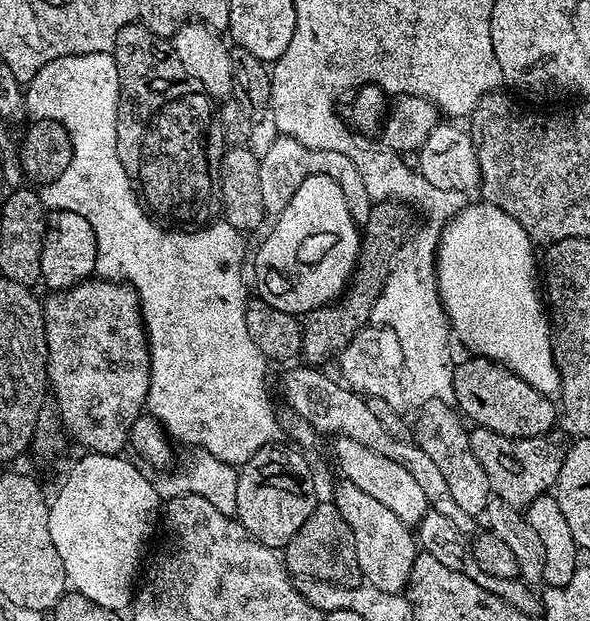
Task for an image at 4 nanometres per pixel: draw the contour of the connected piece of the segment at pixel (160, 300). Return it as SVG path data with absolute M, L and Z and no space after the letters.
M112 52L81 53L69 57L57 57L57 61L49 61L49 65L41 65L37 73L25 85L26 114L32 120L48 119L65 125L69 139L73 141L73 161L69 161L69 169L57 177L57 181L42 184L39 196L43 206L51 211L68 211L81 213L89 225L93 225L93 233L97 237L97 261L95 275L101 279L122 281L135 288L139 294L139 307L143 311L143 321L147 325L147 345L151 349L151 376L149 377L149 393L147 394L146 410L163 425L163 430L181 443L191 447L199 447L206 454L217 457L217 461L225 461L232 465L241 465L257 453L257 449L266 447L280 438L281 428L277 418L276 408L271 408L271 399L267 396L267 367L269 360L253 345L253 337L245 329L245 309L249 298L249 283L243 280L243 239L244 232L225 221L212 221L198 229L168 229L162 222L156 221L149 214L148 208L141 202L141 196L132 183L129 173L125 173L125 165L121 165L121 157L117 157L117 109L119 108L119 78L117 65Z

